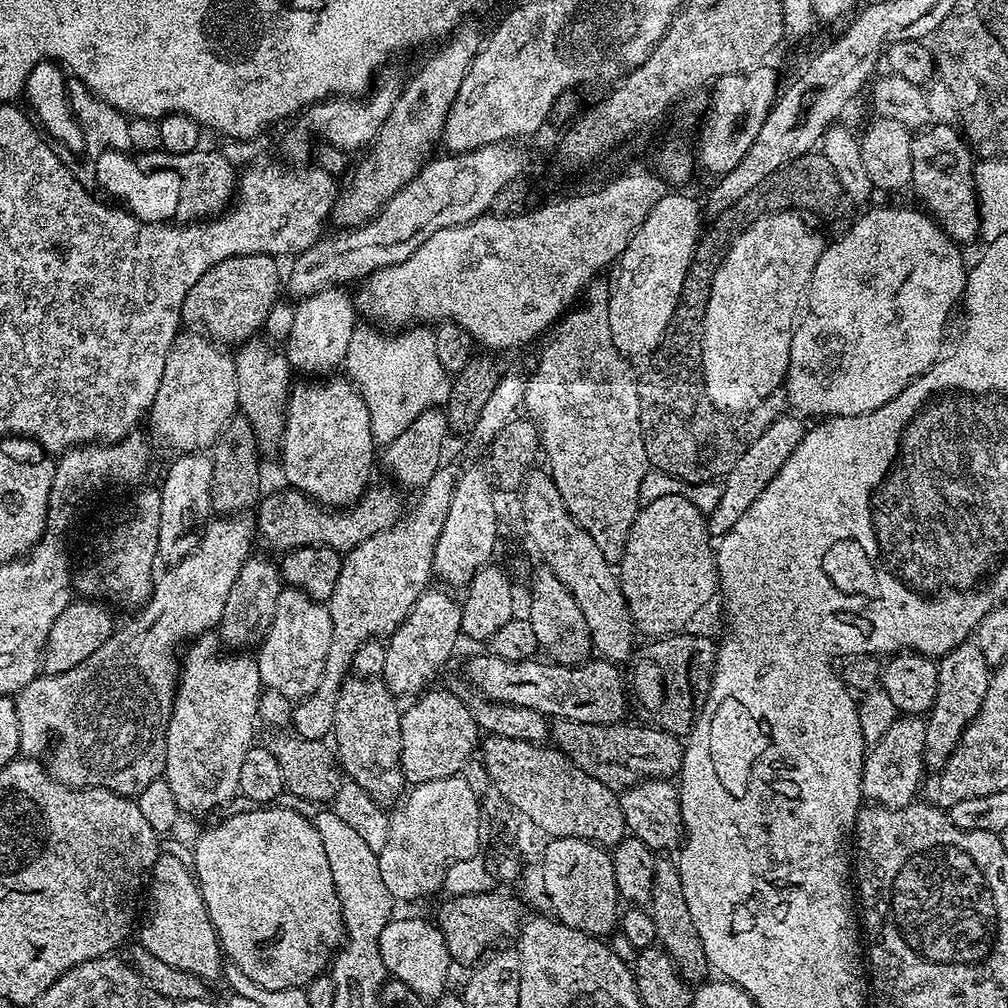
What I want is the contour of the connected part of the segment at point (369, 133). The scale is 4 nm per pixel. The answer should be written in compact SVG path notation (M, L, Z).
M393 66L377 71L375 81L367 94L359 98L351 96L329 96L327 100L317 100L303 113L300 128L292 128L280 140L280 152L285 161L300 166L307 156L314 152L312 132L317 132L319 139L326 144L340 148L345 154L352 154L355 148L367 149L376 139L378 130L386 118L390 118L390 110L394 110L394 102L399 98L406 83L405 73L400 73Z

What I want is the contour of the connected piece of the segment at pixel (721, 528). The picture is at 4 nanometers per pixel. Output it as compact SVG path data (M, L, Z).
M781 414L760 437L754 438L746 454L738 458L734 470L730 470L730 474L723 477L718 506L714 506L714 510L706 516L709 537L719 538L726 535L734 526L734 522L738 522L738 518L742 518L742 514L746 514L746 510L754 506L758 494L762 494L762 490L770 486L770 482L782 470L782 466L786 466L786 460L803 442L805 433L805 421L799 415Z

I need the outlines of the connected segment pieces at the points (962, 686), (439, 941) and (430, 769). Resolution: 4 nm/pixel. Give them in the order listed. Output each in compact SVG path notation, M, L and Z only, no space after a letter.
M975 642L959 644L953 652L947 652L938 664L938 694L932 711L926 716L926 746L924 762L929 769L939 770L946 766L950 754L960 745L964 731L972 719L980 713L986 698L990 666Z
M395 917L382 928L379 934L379 954L385 971L396 980L414 990L427 1000L439 999L445 993L448 972L452 967L445 938L439 927L422 918Z
M434 689L417 697L400 717L400 767L411 785L457 775L480 742L480 729L467 701L448 690Z

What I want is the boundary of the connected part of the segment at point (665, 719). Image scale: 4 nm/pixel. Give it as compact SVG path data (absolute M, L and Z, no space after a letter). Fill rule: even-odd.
M681 630L673 635L653 639L645 648L637 647L631 657L632 669L626 672L626 684L630 689L634 704L644 711L649 725L659 728L661 732L669 732L677 738L687 737L692 727L696 725L696 718L704 706L704 698L712 688L712 674L716 671L717 641L708 636L695 636L692 630Z

